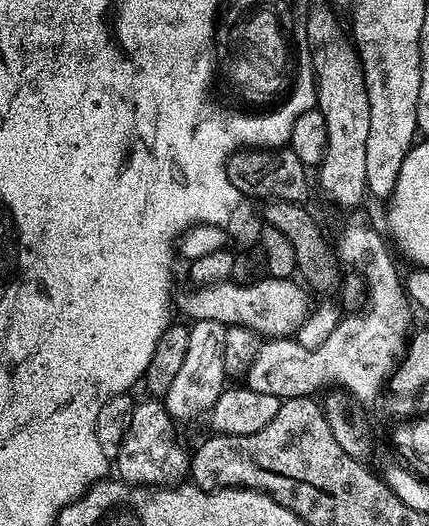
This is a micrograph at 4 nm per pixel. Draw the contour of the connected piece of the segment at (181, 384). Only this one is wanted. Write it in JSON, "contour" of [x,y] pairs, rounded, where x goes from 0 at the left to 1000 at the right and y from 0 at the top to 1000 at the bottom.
{"contour":[[[506,608],[448,610],[443,614],[436,644],[441,663],[431,667],[431,684],[413,705],[403,732],[394,736],[385,770],[401,795],[464,795],[473,785],[499,781],[508,755],[524,740],[531,724],[524,707],[524,631],[529,622]]]}

